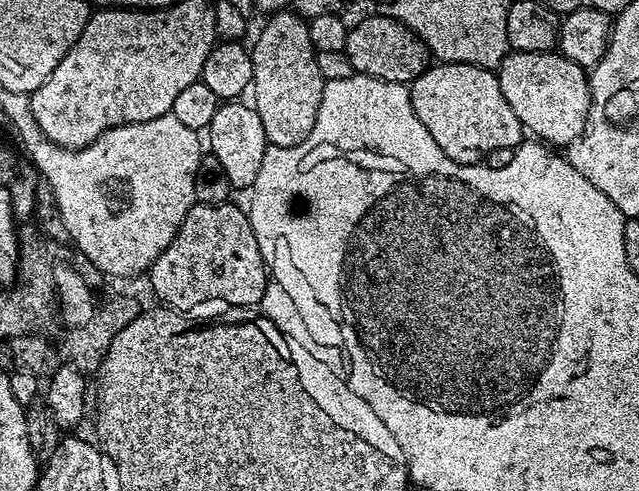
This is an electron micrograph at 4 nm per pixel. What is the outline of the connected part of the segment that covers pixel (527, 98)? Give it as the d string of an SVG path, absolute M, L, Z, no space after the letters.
M511 51L497 68L497 74L505 101L513 105L513 113L517 113L530 134L535 134L532 136L559 149L583 136L591 117L591 80L581 65L555 51Z

